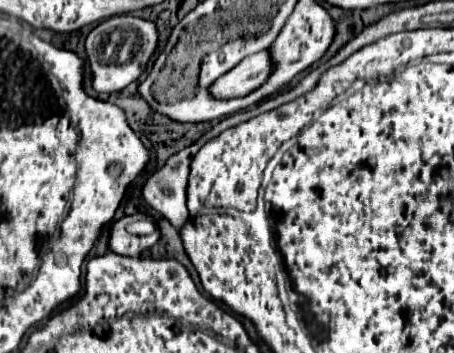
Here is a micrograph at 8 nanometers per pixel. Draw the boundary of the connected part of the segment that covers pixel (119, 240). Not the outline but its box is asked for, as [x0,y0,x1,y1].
[108,216,160,256]

